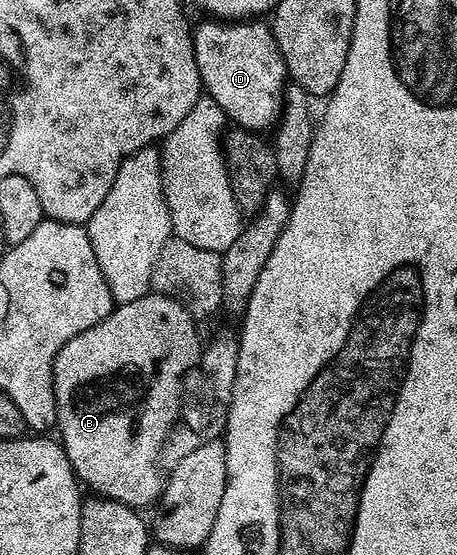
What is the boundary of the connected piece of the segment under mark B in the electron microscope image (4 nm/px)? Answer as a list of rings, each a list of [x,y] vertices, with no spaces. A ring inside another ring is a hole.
[[[150,293],[139,297],[139,301],[116,304],[113,312],[107,317],[103,317],[103,321],[91,325],[91,329],[83,329],[83,333],[79,333],[79,337],[71,337],[71,341],[67,341],[67,345],[63,345],[63,349],[59,349],[59,353],[53,362],[53,392],[57,402],[57,426],[55,431],[59,436],[61,447],[71,461],[73,471],[77,475],[78,480],[86,488],[89,486],[93,490],[90,492],[94,496],[117,501],[134,509],[149,507],[152,503],[154,506],[160,500],[163,490],[163,471],[159,466],[161,450],[165,444],[165,438],[169,436],[170,431],[173,430],[175,424],[180,420],[177,418],[183,415],[181,379],[185,376],[187,369],[191,369],[196,365],[197,359],[203,350],[203,339],[197,336],[196,326],[198,327],[198,324],[194,320],[193,314],[178,299],[172,299],[170,295]]]

